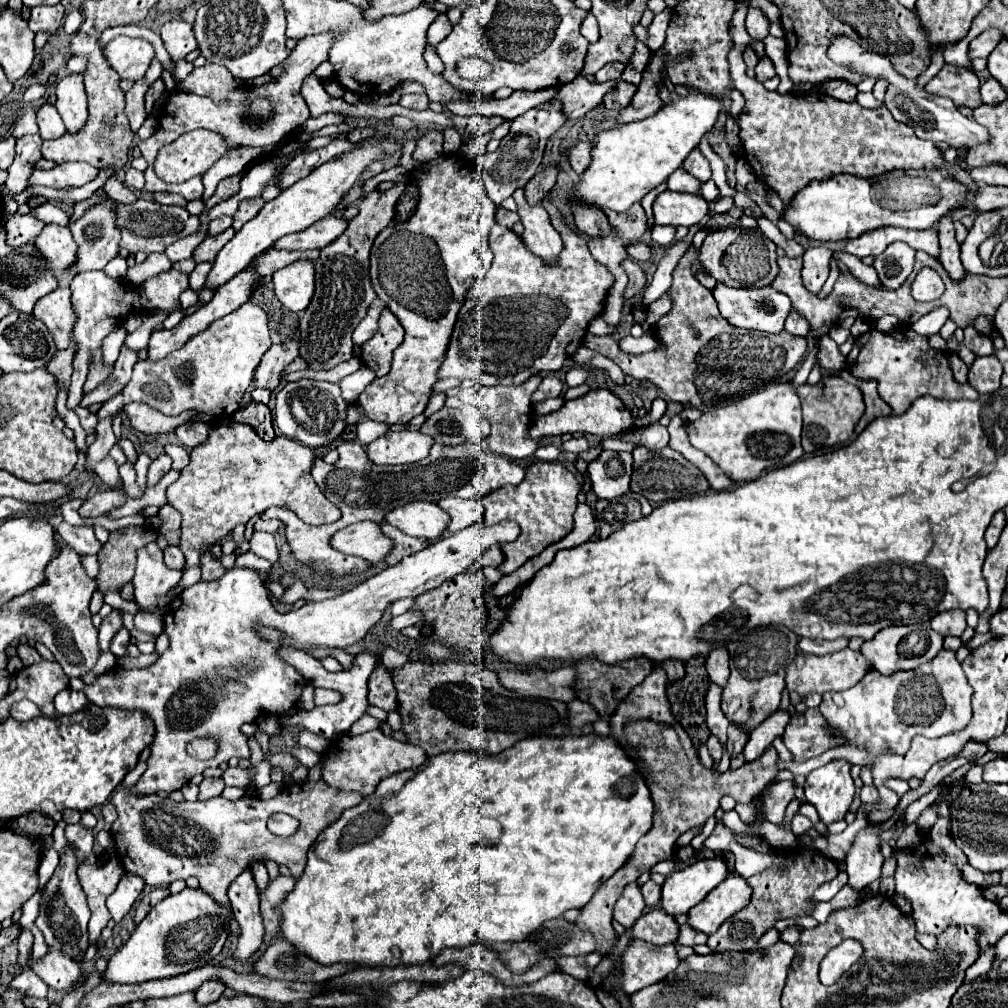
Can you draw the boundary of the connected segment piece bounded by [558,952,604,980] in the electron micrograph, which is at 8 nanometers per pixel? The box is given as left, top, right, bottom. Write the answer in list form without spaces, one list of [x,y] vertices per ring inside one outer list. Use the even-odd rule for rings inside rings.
[[[592,952],[588,956],[574,956],[574,958],[562,958],[558,960],[560,968],[576,978],[582,978],[582,980],[588,980],[590,972],[598,966],[598,962],[602,960],[604,956],[600,952]]]

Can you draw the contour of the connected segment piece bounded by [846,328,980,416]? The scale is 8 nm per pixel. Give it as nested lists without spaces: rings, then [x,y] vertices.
[[[908,328],[900,330],[902,334],[884,334],[878,330],[872,330],[864,336],[860,336],[854,342],[852,352],[846,356],[846,366],[852,376],[858,380],[876,380],[880,398],[892,408],[892,414],[904,414],[910,404],[920,396],[934,396],[940,400],[978,400],[980,394],[968,383],[958,384],[952,376],[952,370],[948,366],[948,358],[940,352],[928,346],[926,336],[918,336],[910,332]]]

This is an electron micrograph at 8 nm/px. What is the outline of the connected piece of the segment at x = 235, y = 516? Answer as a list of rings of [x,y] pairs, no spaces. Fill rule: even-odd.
[[[232,422],[232,424],[216,424],[214,428],[210,428],[208,440],[190,452],[190,464],[182,468],[180,478],[174,484],[170,484],[166,490],[168,504],[178,508],[182,514],[180,550],[186,556],[186,568],[200,566],[202,556],[214,544],[224,544],[232,536],[232,530],[238,524],[248,524],[252,516],[268,510],[270,506],[290,508],[304,522],[314,526],[338,520],[340,510],[332,502],[324,500],[324,494],[320,492],[314,478],[310,476],[310,470],[316,458],[318,458],[316,450],[304,448],[304,444],[298,444],[296,440],[288,440],[286,436],[276,436],[270,442],[262,440],[256,434],[256,430],[248,424]]]

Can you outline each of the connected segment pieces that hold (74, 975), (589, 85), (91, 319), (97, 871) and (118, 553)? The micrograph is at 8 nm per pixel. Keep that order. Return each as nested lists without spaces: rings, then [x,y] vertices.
[[[48,950],[38,960],[34,960],[30,956],[28,966],[50,988],[56,988],[56,990],[66,990],[66,988],[74,986],[82,976],[82,970],[80,970],[78,962],[74,962],[70,956],[64,956],[64,952],[56,952],[56,950]]]
[[[576,76],[576,80],[560,86],[560,92],[556,98],[564,102],[564,112],[566,112],[568,120],[574,120],[574,118],[580,118],[586,112],[594,110],[596,106],[600,106],[604,96],[612,88],[616,88],[616,84],[618,84],[616,80],[594,84],[594,82],[586,80],[584,76]]]
[[[102,270],[98,272],[80,272],[72,278],[70,290],[72,290],[72,310],[76,314],[76,324],[72,330],[72,344],[76,344],[76,356],[74,356],[74,374],[72,374],[72,384],[68,392],[68,408],[76,408],[84,396],[82,386],[88,376],[88,364],[92,360],[92,352],[102,346],[102,340],[122,326],[124,318],[130,314],[144,314],[152,310],[176,310],[180,304],[180,294],[188,288],[188,274],[180,270],[168,270],[160,272],[148,280],[144,280],[138,288],[126,286],[124,280],[114,280],[108,278]]]
[[[116,858],[104,866],[88,864],[88,862],[80,864],[80,884],[88,896],[88,906],[92,910],[88,924],[90,944],[98,940],[102,928],[106,928],[106,924],[112,918],[112,914],[106,908],[106,898],[116,890],[116,884],[120,882],[122,876],[124,876],[124,866]]]
[[[150,524],[140,528],[120,528],[110,532],[108,542],[98,552],[100,572],[96,576],[98,590],[102,594],[114,590],[120,592],[134,576],[136,564],[136,546],[142,548],[148,542],[156,540],[158,530]]]

